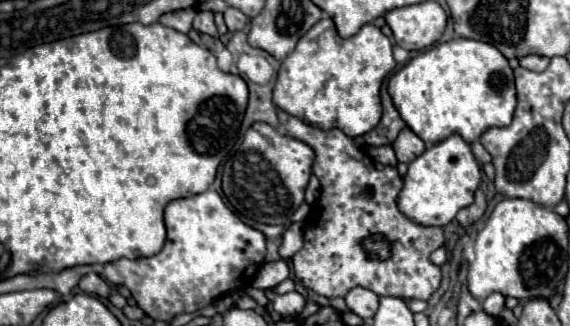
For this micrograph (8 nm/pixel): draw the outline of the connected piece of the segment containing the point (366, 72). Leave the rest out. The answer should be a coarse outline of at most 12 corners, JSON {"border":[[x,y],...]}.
{"border":[[321,18],[281,62],[273,102],[355,138],[395,68],[373,24]]}

